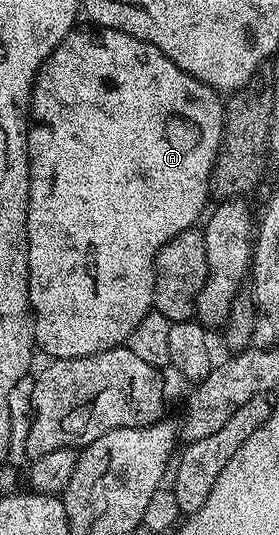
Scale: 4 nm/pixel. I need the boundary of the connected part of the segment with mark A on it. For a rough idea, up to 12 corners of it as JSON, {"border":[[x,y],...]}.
{"border":[[75,28],[30,92],[47,358],[119,348],[203,216],[219,90]]}

